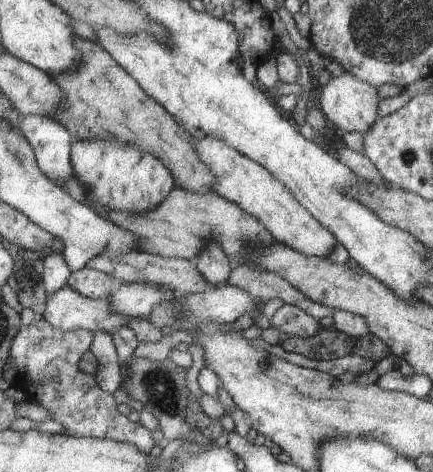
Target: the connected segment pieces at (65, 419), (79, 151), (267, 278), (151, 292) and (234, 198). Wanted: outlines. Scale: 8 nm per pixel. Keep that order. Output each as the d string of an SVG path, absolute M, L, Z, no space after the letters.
M41 318L29 326L22 326L13 340L10 349L10 363L19 371L19 384L27 393L27 400L36 401L49 413L50 419L60 423L66 431L66 436L92 437L102 440L113 440L134 445L140 452L147 455L157 452L153 432L143 428L138 422L131 422L127 416L119 414L117 400L111 393L99 387L95 375L84 372L80 363L94 344L94 333L84 329L79 331L63 331L54 328L46 319Z
M75 139L72 166L75 176L88 187L89 204L95 209L99 204L126 212L148 212L162 204L178 184L174 174L157 156L124 139Z
M233 265L228 285L245 289L260 301L266 302L272 298L281 299L285 304L294 305L306 311L316 320L333 317L335 309L324 306L306 298L296 290L287 280L277 274L254 267L253 265Z
M121 282L118 290L112 294L110 310L126 318L147 319L161 302L175 298L175 292L165 286L152 283Z
M191 133L189 136L193 138L199 159L214 173L214 192L238 205L247 215L257 218L279 243L290 245L308 256L328 257L333 252L337 238L303 207L269 169L232 148L221 138L212 135L195 138Z

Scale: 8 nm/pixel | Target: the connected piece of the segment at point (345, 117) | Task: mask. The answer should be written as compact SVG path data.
M344 73L333 77L326 86L320 88L318 95L319 106L324 116L339 128L341 132L363 132L371 130L372 125L379 120L377 108L379 108L379 92L374 85L360 80L353 74Z

